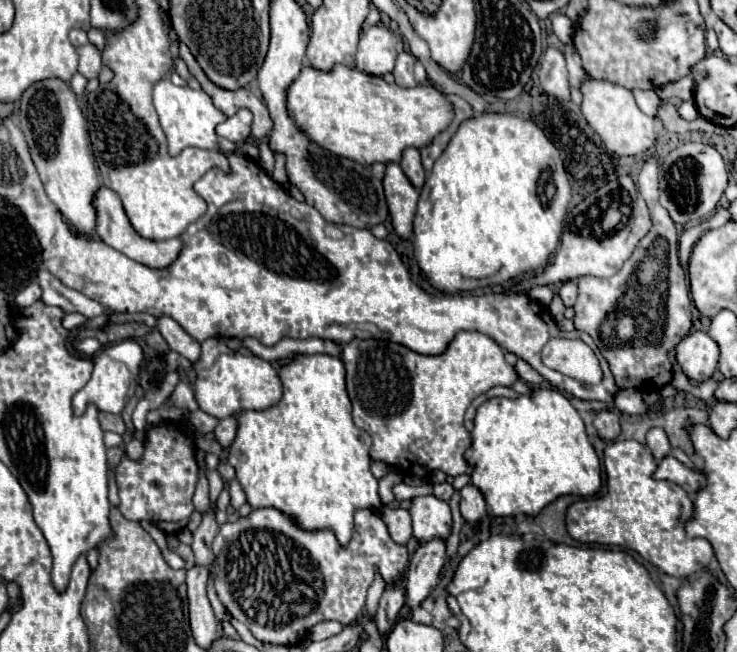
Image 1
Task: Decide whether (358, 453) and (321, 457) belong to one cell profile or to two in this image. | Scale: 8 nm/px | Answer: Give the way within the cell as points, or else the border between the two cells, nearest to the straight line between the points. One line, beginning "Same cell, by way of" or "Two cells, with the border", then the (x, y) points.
Same cell, by way of (357, 446)

